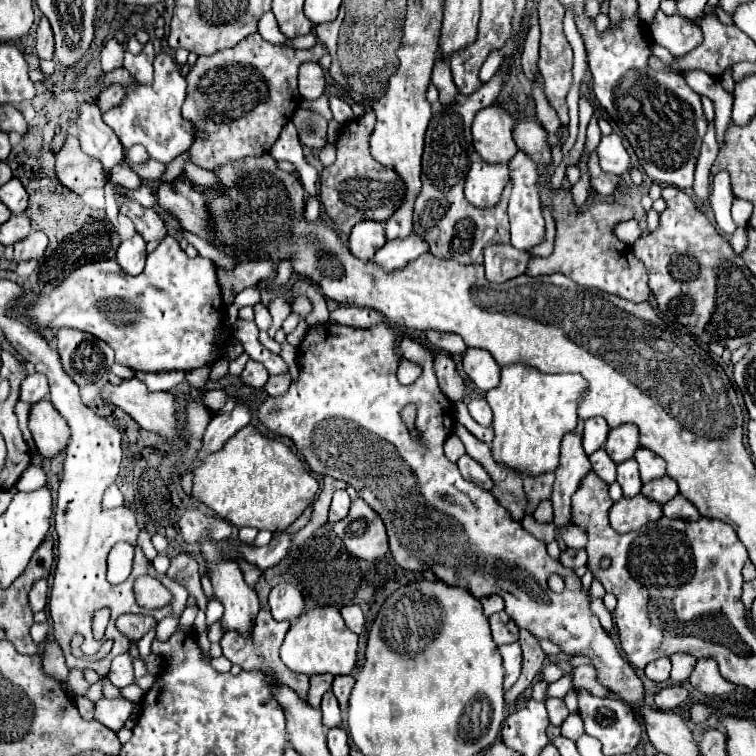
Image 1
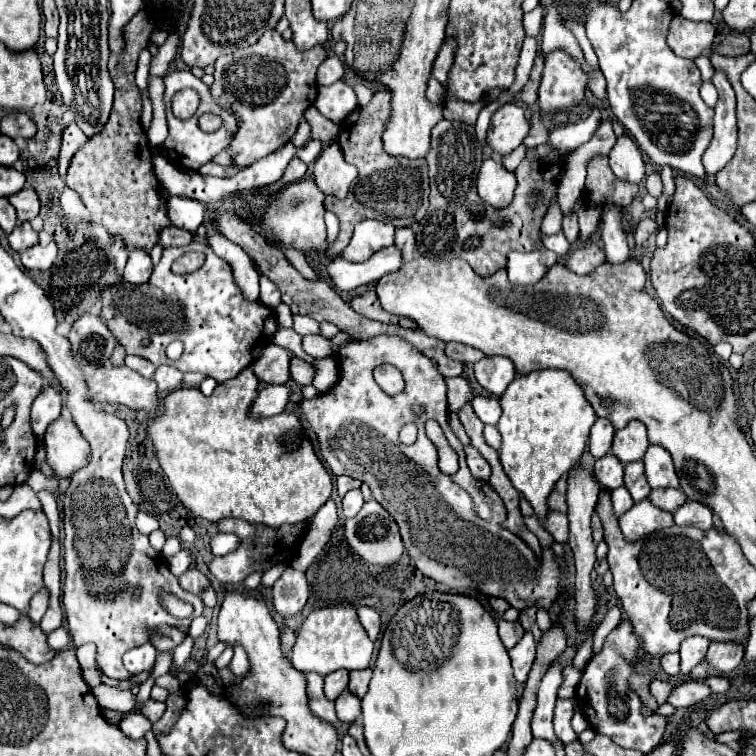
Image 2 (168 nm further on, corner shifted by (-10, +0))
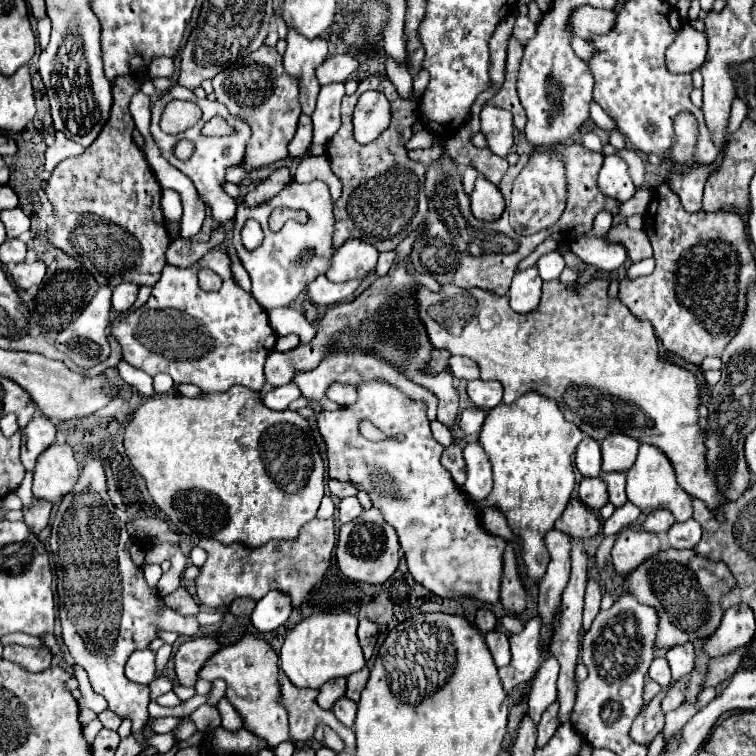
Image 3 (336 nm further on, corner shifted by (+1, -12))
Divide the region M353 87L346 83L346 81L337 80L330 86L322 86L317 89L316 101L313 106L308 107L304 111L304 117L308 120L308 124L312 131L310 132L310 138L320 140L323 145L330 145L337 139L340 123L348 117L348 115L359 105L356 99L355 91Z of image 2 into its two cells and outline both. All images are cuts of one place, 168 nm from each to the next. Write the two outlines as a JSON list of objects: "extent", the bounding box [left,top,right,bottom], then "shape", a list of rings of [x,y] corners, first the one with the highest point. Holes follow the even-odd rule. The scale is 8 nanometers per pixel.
[{"extent":[313,79,359,125],"shape":[[[343,79],[330,86],[319,87],[313,105],[325,119],[331,120],[334,125],[340,125],[359,105],[352,88]]]},{"extent":[304,105,339,146],"shape":[[[314,105],[304,111],[304,117],[308,120],[307,122],[312,129],[310,132],[311,139],[322,141],[324,146],[330,145],[337,139],[339,125],[334,125],[331,120],[325,119],[325,116],[321,116]]]}]

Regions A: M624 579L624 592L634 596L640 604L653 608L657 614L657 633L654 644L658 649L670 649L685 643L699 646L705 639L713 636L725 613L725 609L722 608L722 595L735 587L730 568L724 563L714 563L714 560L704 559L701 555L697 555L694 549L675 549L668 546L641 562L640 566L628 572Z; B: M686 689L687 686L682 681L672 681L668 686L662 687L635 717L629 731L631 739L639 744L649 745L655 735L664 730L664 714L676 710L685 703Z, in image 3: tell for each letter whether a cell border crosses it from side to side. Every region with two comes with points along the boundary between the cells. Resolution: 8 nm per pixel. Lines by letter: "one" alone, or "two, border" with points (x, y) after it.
A: one
B: two, border (678, 683), (675, 683), (660, 701), (660, 709), (664, 713)

